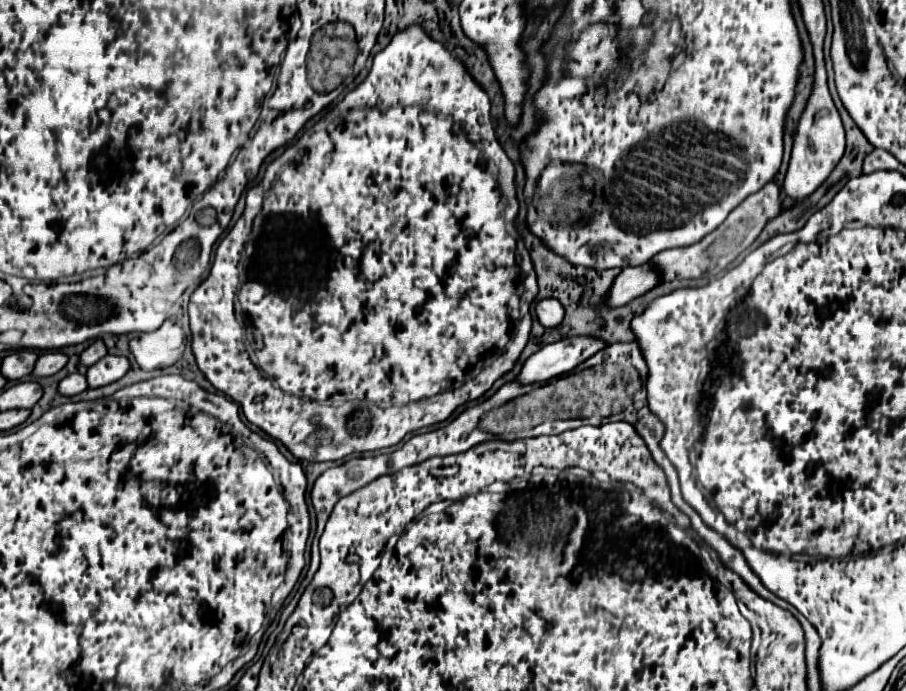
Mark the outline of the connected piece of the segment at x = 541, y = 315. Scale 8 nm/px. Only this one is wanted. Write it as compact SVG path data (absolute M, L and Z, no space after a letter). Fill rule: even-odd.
M541 299L541 301L537 303L537 309L535 309L535 311L537 311L539 323L541 323L545 329L555 329L555 327L559 327L561 321L563 321L563 315L565 315L563 305L557 303L557 299Z

